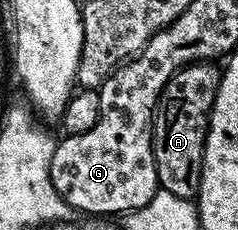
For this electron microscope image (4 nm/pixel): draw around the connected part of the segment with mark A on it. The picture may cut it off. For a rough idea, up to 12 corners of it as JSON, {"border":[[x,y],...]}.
{"border":[[189,64],[154,107],[158,186],[197,197],[222,73]]}

